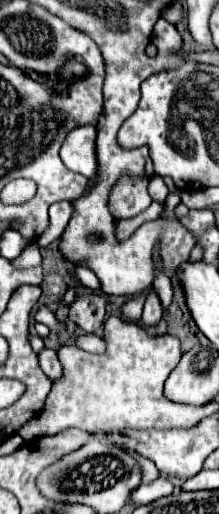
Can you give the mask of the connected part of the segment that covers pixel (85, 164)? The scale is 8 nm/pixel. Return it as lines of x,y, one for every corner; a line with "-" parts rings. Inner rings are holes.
82,125
68,133
60,157
70,171
76,171
88,179
96,177
96,127

